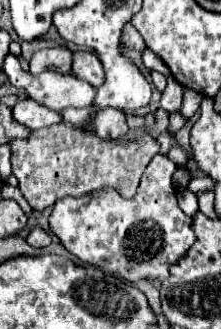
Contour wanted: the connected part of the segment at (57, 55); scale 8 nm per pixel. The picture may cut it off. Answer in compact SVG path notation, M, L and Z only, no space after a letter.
M49 48L49 50L39 50L33 54L29 62L29 72L31 74L41 74L45 70L55 70L61 74L71 72L71 50L67 48Z

